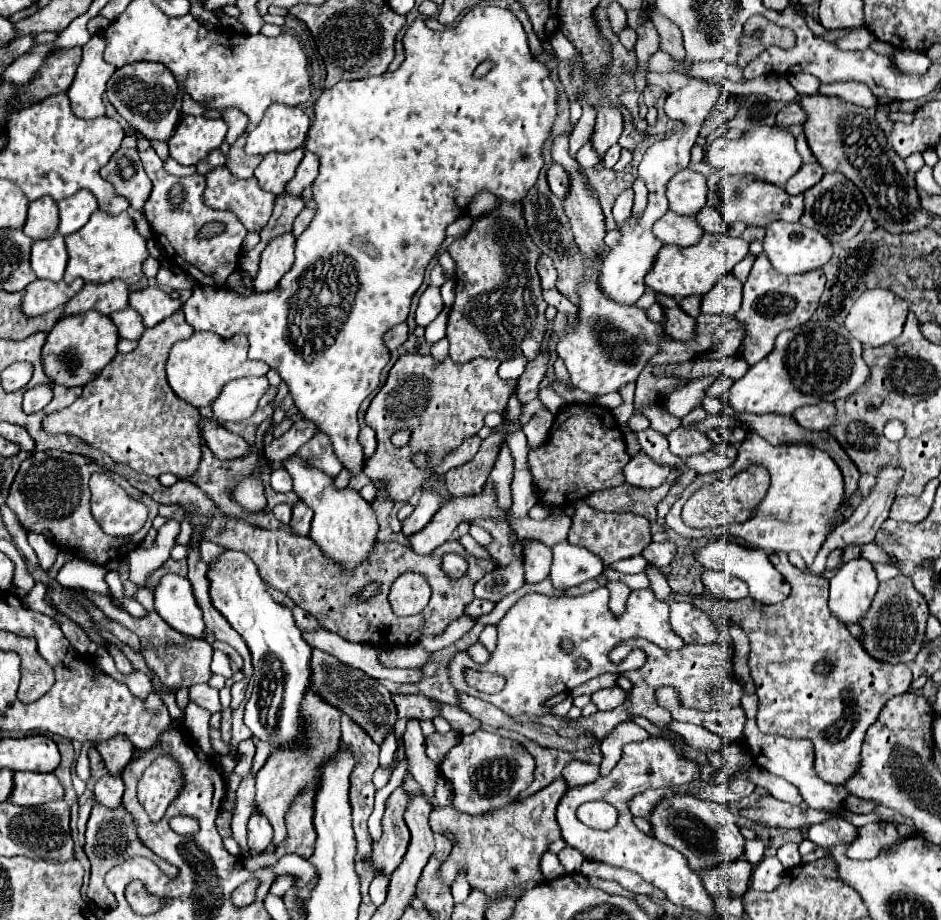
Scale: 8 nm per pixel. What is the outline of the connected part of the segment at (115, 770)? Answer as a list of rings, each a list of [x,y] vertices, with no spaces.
[[[117,734],[117,736],[97,744],[97,750],[99,750],[101,758],[105,760],[109,774],[119,774],[119,770],[123,770],[123,766],[127,766],[129,758],[133,754],[133,744],[125,734]]]

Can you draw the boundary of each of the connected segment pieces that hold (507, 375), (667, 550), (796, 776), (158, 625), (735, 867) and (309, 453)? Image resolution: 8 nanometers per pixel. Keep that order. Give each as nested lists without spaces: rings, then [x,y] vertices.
[[[515,356],[515,358],[511,358],[511,360],[505,360],[505,362],[501,362],[501,366],[499,366],[499,376],[501,376],[503,380],[517,380],[517,378],[523,374],[525,364],[527,364],[527,360],[525,360],[523,356]]]
[[[667,540],[667,542],[651,542],[651,544],[641,552],[641,556],[643,556],[649,564],[655,564],[655,566],[663,568],[663,566],[669,566],[669,562],[673,560],[675,552],[677,552],[677,546],[675,546],[671,540]]]
[[[745,694],[743,700],[741,700],[741,706],[743,710],[747,712],[747,726],[745,726],[745,746],[747,750],[751,752],[753,756],[753,762],[775,774],[775,776],[781,776],[785,780],[789,780],[791,784],[797,786],[797,790],[801,792],[803,800],[809,804],[809,808],[825,808],[825,810],[835,810],[839,808],[839,804],[845,800],[845,796],[849,794],[843,786],[833,786],[833,784],[827,784],[823,782],[815,770],[813,770],[813,744],[811,740],[793,740],[793,738],[785,738],[785,736],[769,736],[769,734],[763,734],[759,732],[757,728],[757,708],[759,708],[759,700],[751,694]]]
[[[91,596],[91,602],[95,602],[111,620],[121,622],[123,626],[127,626],[131,632],[135,632],[141,640],[141,654],[147,662],[147,668],[161,680],[163,686],[167,688],[189,688],[193,684],[207,684],[211,678],[211,654],[213,648],[209,646],[207,640],[191,640],[189,636],[179,636],[179,632],[167,628],[167,624],[163,624],[163,618],[157,616],[157,612],[149,612],[145,618],[135,618],[127,612],[119,612],[119,608],[115,608],[111,604],[111,600],[107,600],[105,596]]]
[[[735,860],[735,864],[721,864],[719,868],[711,868],[711,872],[699,872],[703,886],[711,896],[733,900],[741,898],[749,890],[749,878],[753,872],[753,864],[747,860]]]
[[[315,432],[315,436],[295,452],[295,456],[305,460],[311,468],[323,470],[329,476],[337,476],[343,468],[331,450],[327,434],[323,434],[323,432]]]

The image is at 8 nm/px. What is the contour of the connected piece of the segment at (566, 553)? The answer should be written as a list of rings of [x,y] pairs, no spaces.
[[[567,540],[551,546],[553,562],[551,562],[551,582],[555,588],[565,590],[571,586],[579,586],[587,580],[599,578],[605,570],[601,558],[591,554],[581,546],[573,546]]]

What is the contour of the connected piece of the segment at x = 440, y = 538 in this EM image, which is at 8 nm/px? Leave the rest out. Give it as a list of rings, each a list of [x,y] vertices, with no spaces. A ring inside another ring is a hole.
[[[491,484],[485,486],[485,490],[479,496],[461,496],[451,498],[445,506],[441,506],[433,520],[415,536],[409,536],[411,546],[417,554],[431,554],[437,546],[449,540],[451,532],[461,524],[469,522],[473,518],[485,518],[485,516],[501,516],[503,512],[495,504],[495,492]]]

